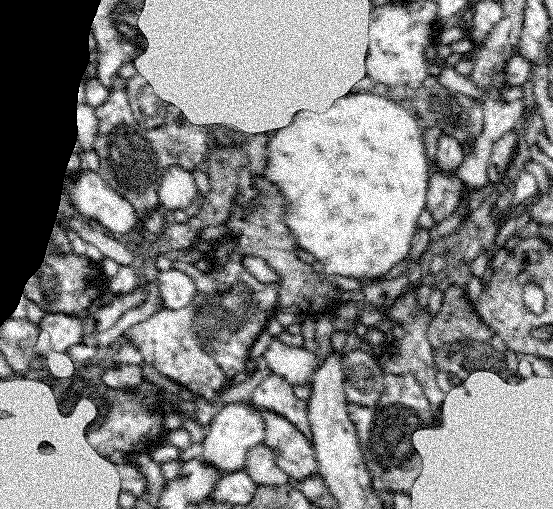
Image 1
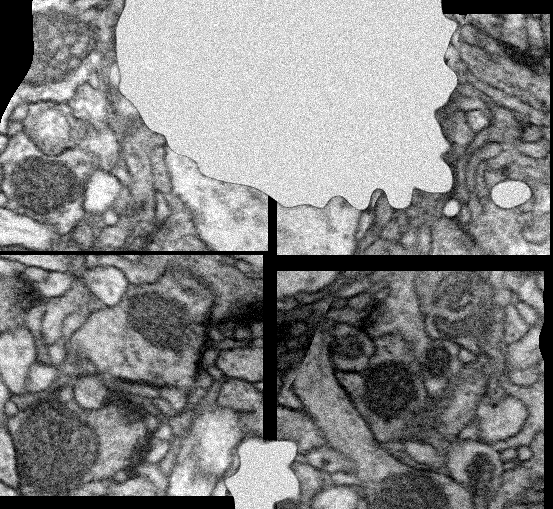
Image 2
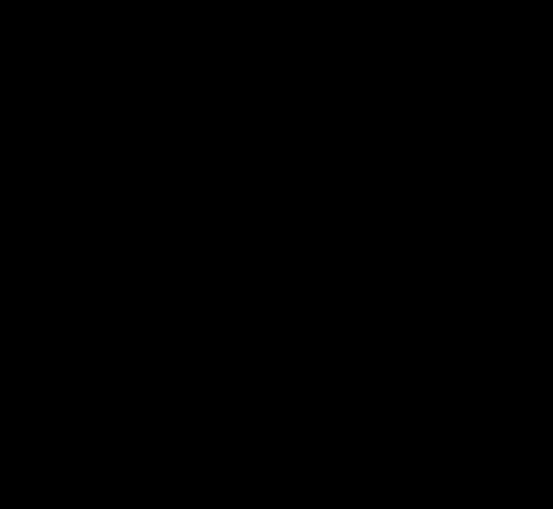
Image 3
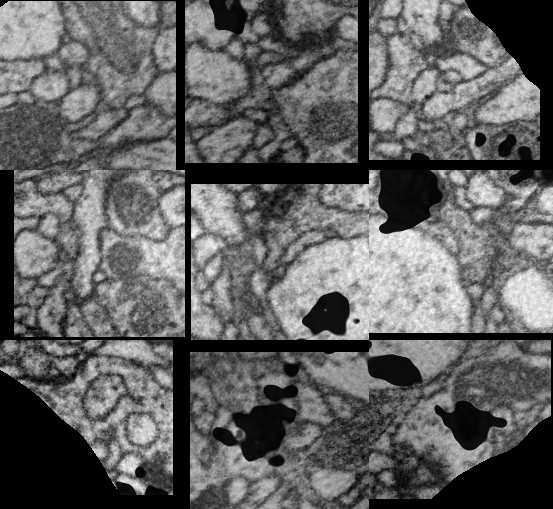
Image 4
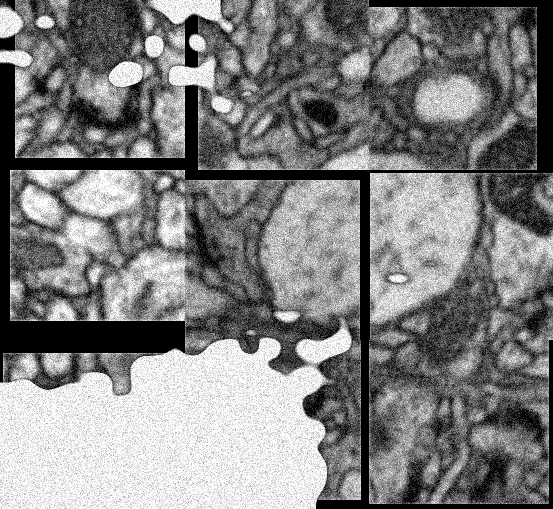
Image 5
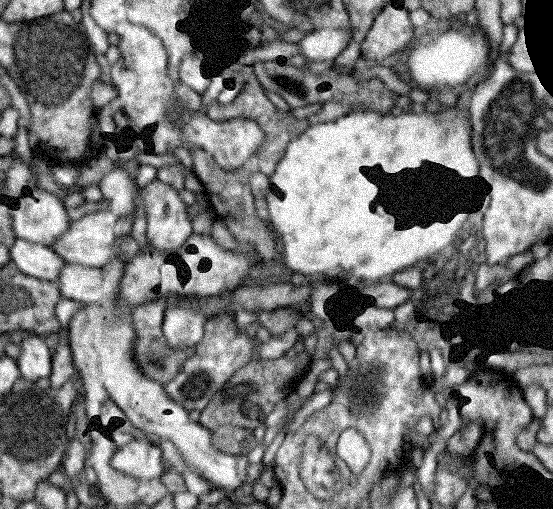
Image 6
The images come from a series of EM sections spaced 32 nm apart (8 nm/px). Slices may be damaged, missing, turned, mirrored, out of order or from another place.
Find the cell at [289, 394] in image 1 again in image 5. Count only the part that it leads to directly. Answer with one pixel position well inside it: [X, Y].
[130, 225]

